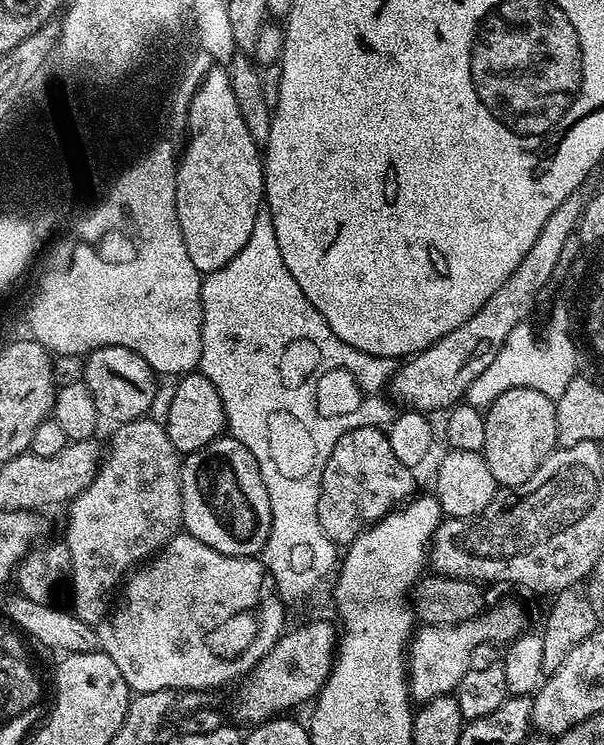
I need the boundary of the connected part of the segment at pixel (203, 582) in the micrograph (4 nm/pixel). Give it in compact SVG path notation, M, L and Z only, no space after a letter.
M183 530L177 532L155 556L127 573L122 584L123 588L124 597L121 598L120 605L113 612L111 609L110 615L99 625L98 640L102 645L102 651L110 658L114 658L114 666L118 666L118 670L122 670L122 678L126 678L128 687L133 693L153 692L154 690L198 691L220 688L224 683L228 684L231 680L238 679L239 676L247 677L286 632L286 626L284 626L285 601L276 591L274 578L268 572L263 559L250 556L224 556L218 550L206 546L206 542L198 542L198 538L194 538Z

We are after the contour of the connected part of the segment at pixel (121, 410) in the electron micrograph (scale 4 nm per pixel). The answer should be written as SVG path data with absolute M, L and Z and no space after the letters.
M122 346L95 348L84 360L83 381L94 398L94 406L105 421L113 420L116 426L139 420L147 413L144 411L156 400L156 380L152 367L137 352Z

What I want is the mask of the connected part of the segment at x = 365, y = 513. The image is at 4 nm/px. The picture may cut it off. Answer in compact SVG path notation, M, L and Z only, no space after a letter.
M383 427L350 430L338 438L324 467L318 494L318 522L333 544L347 546L366 528L401 507L413 495L413 469L398 462Z

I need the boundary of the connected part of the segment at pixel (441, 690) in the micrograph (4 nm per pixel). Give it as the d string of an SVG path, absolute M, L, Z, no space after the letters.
M512 600L486 612L461 624L425 624L415 629L406 653L408 691L413 701L423 702L455 693L458 682L462 682L468 669L473 667L472 652L478 651L480 644L488 644L491 640L511 642L525 631L524 608Z

